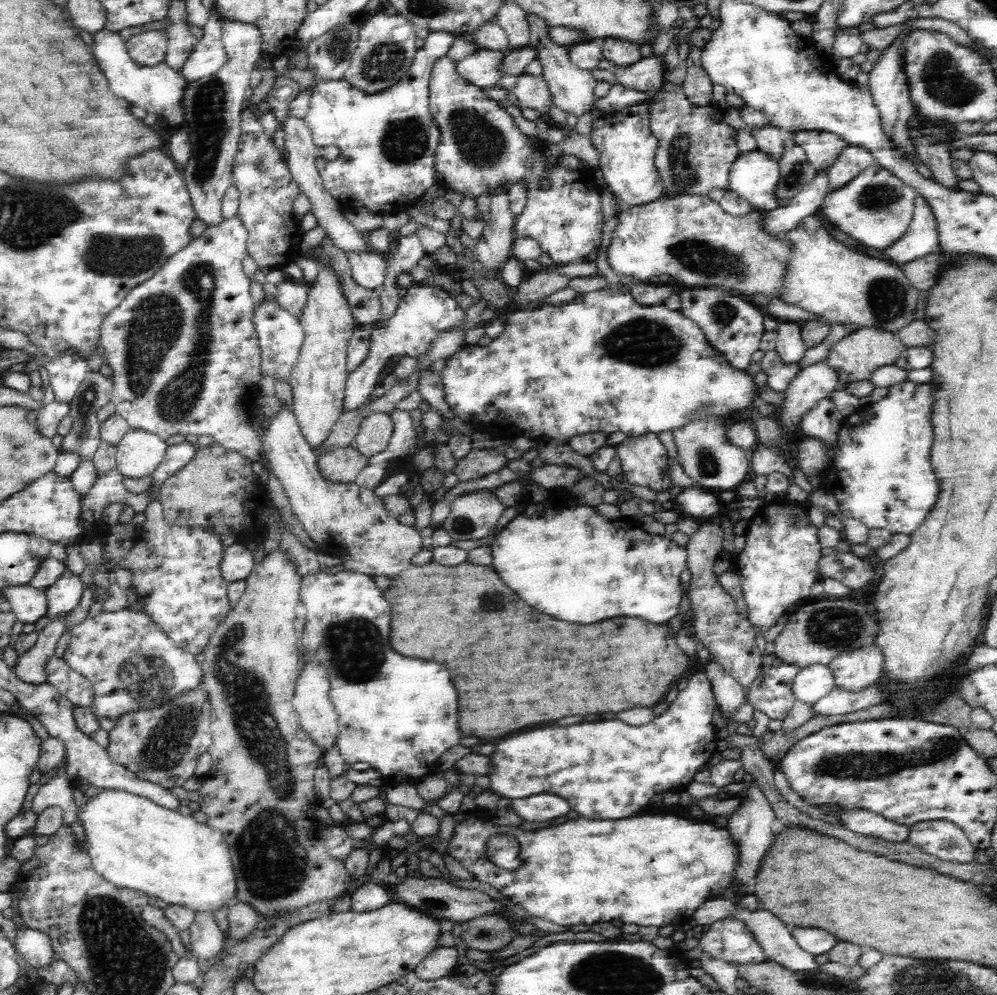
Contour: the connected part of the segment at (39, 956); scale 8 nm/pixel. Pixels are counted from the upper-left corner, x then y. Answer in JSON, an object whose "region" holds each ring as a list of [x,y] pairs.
{"region":[[[16,925],[16,950],[20,952],[26,961],[35,969],[40,970],[40,968],[50,966],[50,964],[56,960],[56,956],[49,936],[27,925]]]}

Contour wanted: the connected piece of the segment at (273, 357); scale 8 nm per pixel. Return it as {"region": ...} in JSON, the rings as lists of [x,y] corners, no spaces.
{"region":[[[266,296],[264,302],[255,306],[254,323],[261,350],[261,376],[289,382],[290,370],[298,360],[305,339],[304,327],[301,325],[299,316],[282,308],[276,299]]]}

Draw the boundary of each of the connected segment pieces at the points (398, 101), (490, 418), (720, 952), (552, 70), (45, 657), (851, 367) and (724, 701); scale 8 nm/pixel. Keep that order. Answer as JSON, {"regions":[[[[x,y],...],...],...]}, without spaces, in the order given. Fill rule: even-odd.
{"regions":[[[[430,32],[424,45],[417,50],[411,67],[396,84],[386,91],[370,95],[353,87],[344,77],[338,80],[318,79],[311,88],[310,110],[304,118],[312,131],[318,148],[336,146],[340,155],[336,160],[316,158],[316,168],[322,184],[343,210],[366,207],[379,215],[404,211],[436,183],[436,148],[440,143],[440,130],[429,112],[429,77],[432,64],[447,56],[456,36],[451,32]]],[[[606,287],[594,291],[592,294],[583,294],[576,297],[568,304],[552,306],[542,304],[531,311],[518,310],[505,318],[505,329],[497,338],[492,339],[490,346],[462,346],[454,356],[447,358],[445,366],[440,371],[440,382],[442,388],[442,398],[448,403],[449,410],[456,418],[467,422],[474,431],[490,433],[501,438],[506,443],[515,443],[523,438],[550,438],[558,442],[566,442],[573,436],[586,434],[587,432],[624,432],[628,437],[642,436],[646,432],[664,432],[664,430],[674,430],[688,420],[696,420],[696,416],[728,416],[734,412],[742,410],[752,410],[754,401],[759,399],[760,387],[754,382],[754,377],[747,371],[736,369],[724,359],[724,355],[708,343],[704,332],[696,323],[686,318],[681,311],[674,311],[666,308],[666,305],[642,305],[632,298],[632,293],[628,287],[618,293],[608,291]]],[[[732,916],[726,920],[712,922],[709,926],[708,931],[704,932],[699,939],[699,949],[702,952],[709,954],[716,960],[725,960],[731,963],[758,964],[766,961],[762,947],[744,921]]],[[[526,14],[526,19],[530,25],[530,45],[536,48],[536,58],[541,62],[543,79],[547,82],[553,104],[576,117],[590,113],[594,107],[594,86],[597,83],[591,71],[572,64],[568,56],[569,47],[560,46],[549,39],[550,26],[541,16]]],[[[58,618],[52,620],[44,626],[43,630],[38,633],[38,640],[32,650],[19,656],[16,667],[13,672],[20,680],[28,684],[39,685],[46,683],[48,678],[47,668],[45,665],[48,663],[49,657],[55,656],[56,644],[60,640],[63,633],[67,630],[66,618]]],[[[859,328],[833,344],[829,355],[822,361],[836,371],[837,390],[843,390],[845,384],[868,380],[874,370],[878,370],[881,366],[895,364],[896,359],[905,354],[906,348],[897,333],[879,328]]],[[[718,662],[705,664],[703,673],[711,682],[715,706],[720,708],[720,714],[728,721],[728,716],[746,702],[747,691]]]]}

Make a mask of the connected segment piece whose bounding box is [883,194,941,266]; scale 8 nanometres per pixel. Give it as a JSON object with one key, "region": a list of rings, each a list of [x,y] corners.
{"region":[[[920,194],[914,200],[914,212],[908,230],[883,252],[898,266],[941,252],[936,217]]]}

